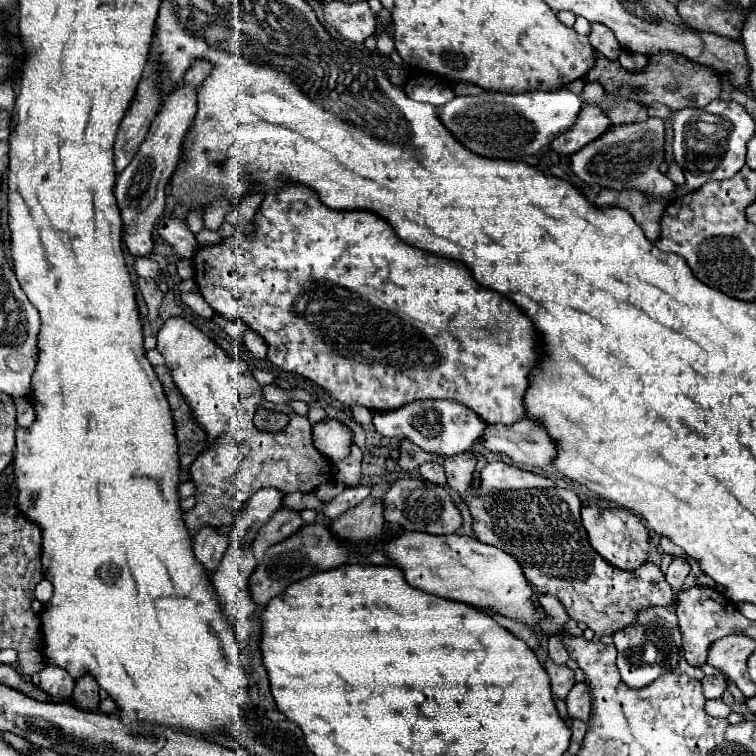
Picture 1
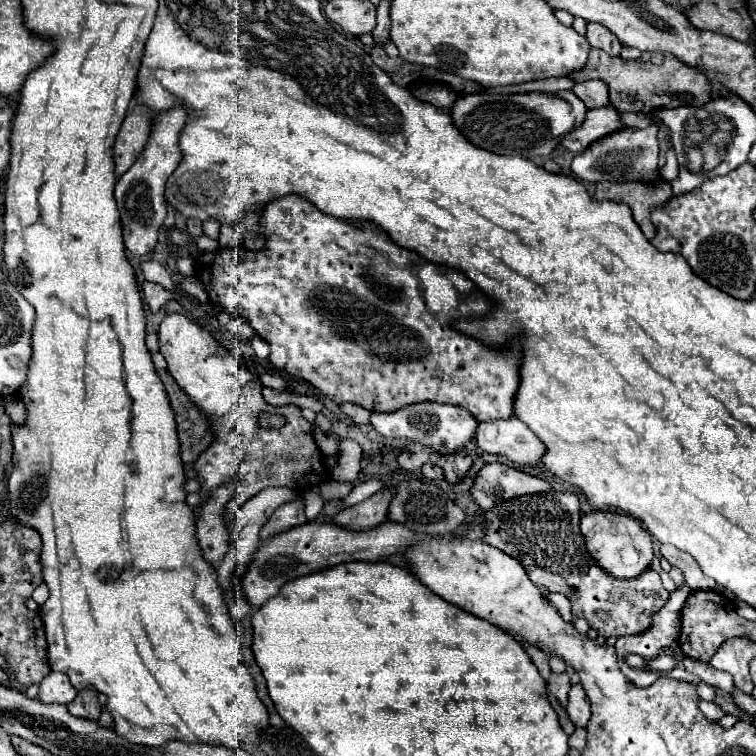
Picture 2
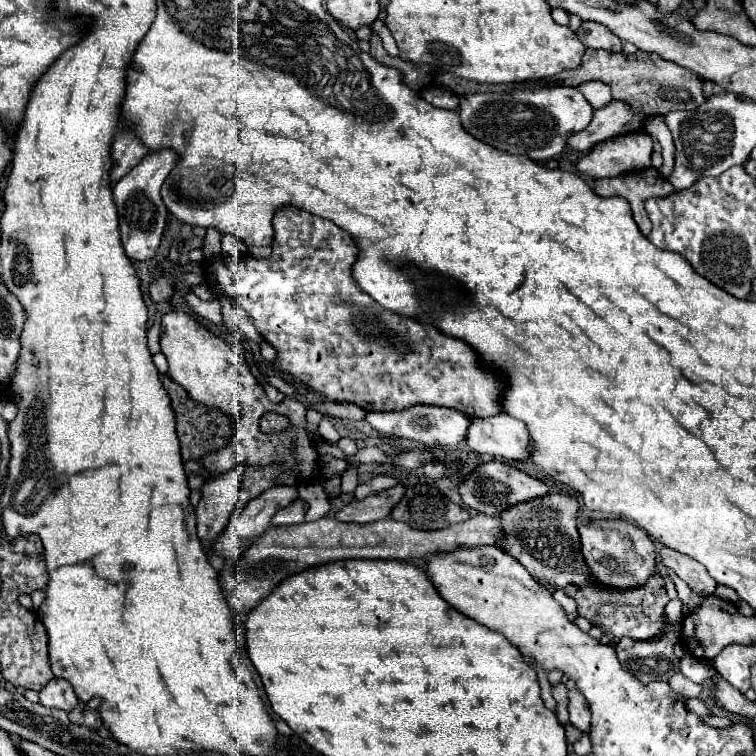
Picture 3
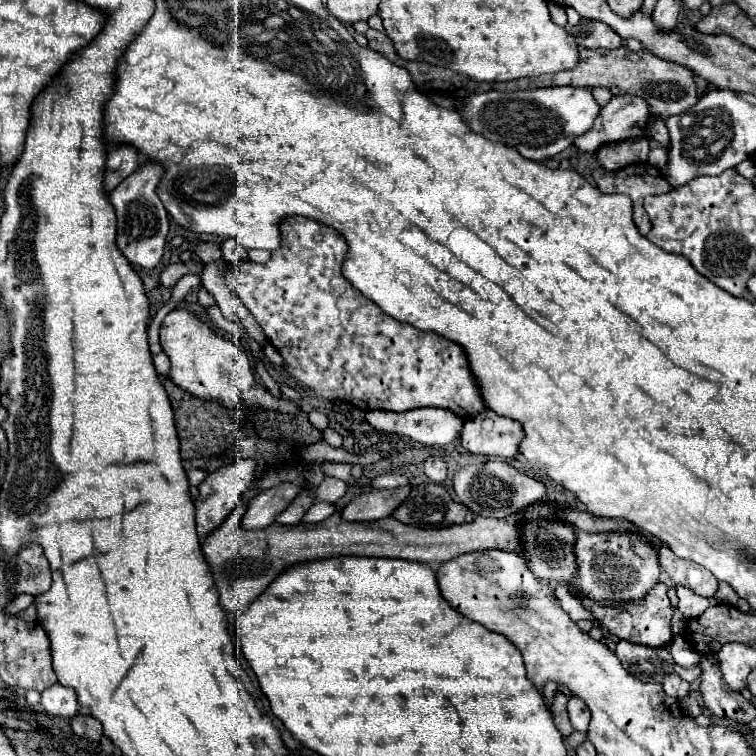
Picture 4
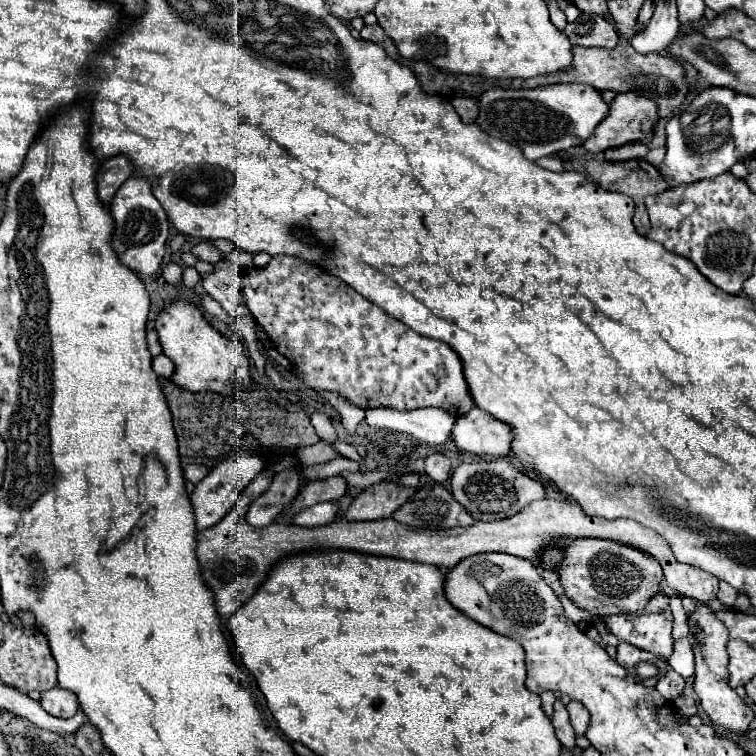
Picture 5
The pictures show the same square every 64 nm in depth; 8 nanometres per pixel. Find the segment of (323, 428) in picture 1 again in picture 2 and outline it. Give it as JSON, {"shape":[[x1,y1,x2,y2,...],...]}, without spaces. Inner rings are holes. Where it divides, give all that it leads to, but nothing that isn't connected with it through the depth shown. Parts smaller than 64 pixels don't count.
{"shape":[[316,428,316,430,314,430,314,440,316,440,316,446,320,448,322,454,326,454,326,456,340,454,338,438,336,438,336,436,328,436,328,434,324,434,320,428]]}

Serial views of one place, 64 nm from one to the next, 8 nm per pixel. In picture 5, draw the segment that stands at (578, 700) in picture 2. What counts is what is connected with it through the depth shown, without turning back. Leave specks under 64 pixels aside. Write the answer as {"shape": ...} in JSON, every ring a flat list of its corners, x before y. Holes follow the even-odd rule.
{"shape":[[572,700,572,702,566,704,566,710,568,710,568,714,570,714,570,724,572,724,574,732,576,732,576,734,586,734,588,724,590,724,590,714,588,714,588,710,584,708,584,704]]}

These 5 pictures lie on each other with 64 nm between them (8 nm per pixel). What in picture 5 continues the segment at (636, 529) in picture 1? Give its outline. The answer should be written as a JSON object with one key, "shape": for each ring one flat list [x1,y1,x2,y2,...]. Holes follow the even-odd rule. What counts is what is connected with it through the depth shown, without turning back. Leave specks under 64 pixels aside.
{"shape":[[582,538,580,542,572,542,572,546,564,550,564,558,556,564,554,572,560,578,564,594,580,610,586,610,590,618,600,620,600,622,604,622,604,618,612,614,642,614,650,598,660,590,660,582,664,578,660,564,654,558,648,558,646,554,632,550,630,546,616,546,614,542,604,542,596,538]]}

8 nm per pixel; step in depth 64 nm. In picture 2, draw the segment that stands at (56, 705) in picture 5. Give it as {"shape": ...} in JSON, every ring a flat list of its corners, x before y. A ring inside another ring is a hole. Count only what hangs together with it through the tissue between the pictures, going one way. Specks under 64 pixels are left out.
{"shape":[[50,672,48,678,40,684,40,700,44,704,64,704,68,706,76,698,74,686,68,682,66,674]]}

